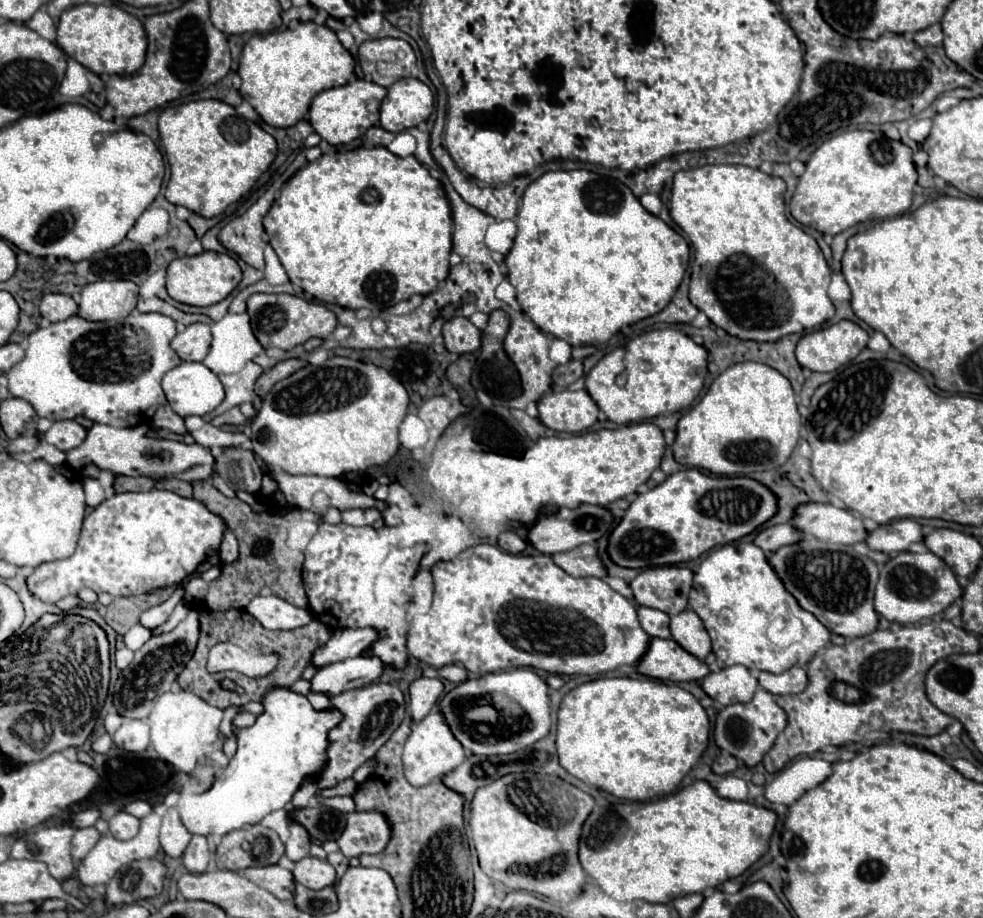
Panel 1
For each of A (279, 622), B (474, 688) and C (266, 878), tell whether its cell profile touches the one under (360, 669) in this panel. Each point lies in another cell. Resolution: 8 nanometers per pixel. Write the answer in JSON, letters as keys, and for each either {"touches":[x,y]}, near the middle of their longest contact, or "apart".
{"A":"apart","B":"apart","C":"apart"}

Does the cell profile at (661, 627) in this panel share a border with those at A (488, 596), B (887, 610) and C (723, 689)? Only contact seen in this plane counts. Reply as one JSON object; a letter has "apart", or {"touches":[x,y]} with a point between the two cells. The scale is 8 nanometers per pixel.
{"A":{"touches":[640,624]},"B":"apart","C":"apart"}

